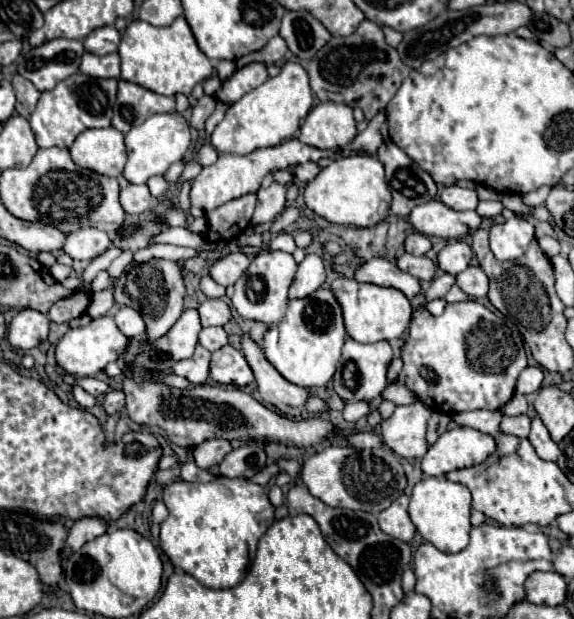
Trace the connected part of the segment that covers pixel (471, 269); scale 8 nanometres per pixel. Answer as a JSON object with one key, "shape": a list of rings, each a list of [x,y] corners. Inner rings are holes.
{"shape":[[[469,265],[457,275],[457,285],[471,297],[485,297],[489,291],[489,279],[479,265]]]}

